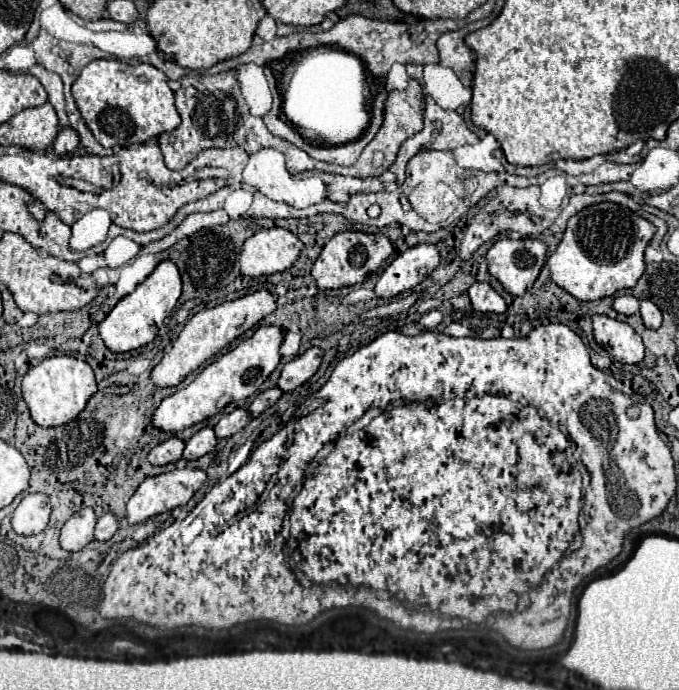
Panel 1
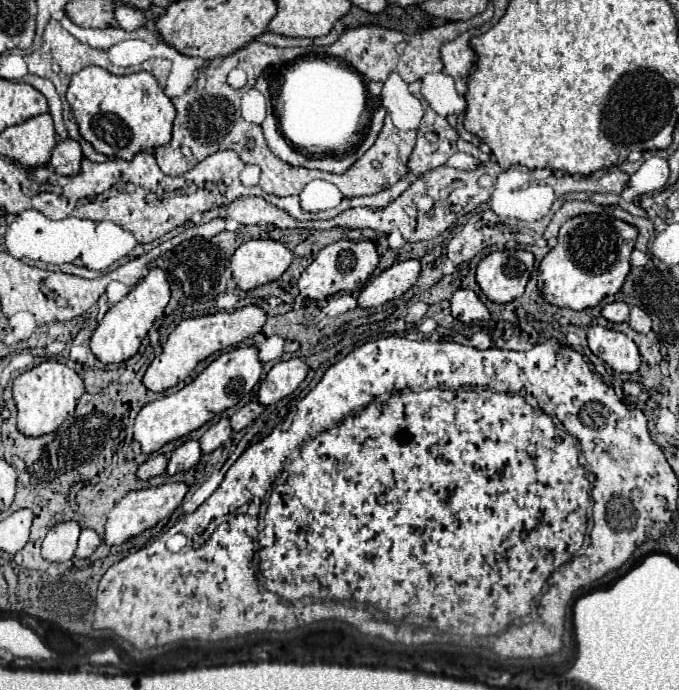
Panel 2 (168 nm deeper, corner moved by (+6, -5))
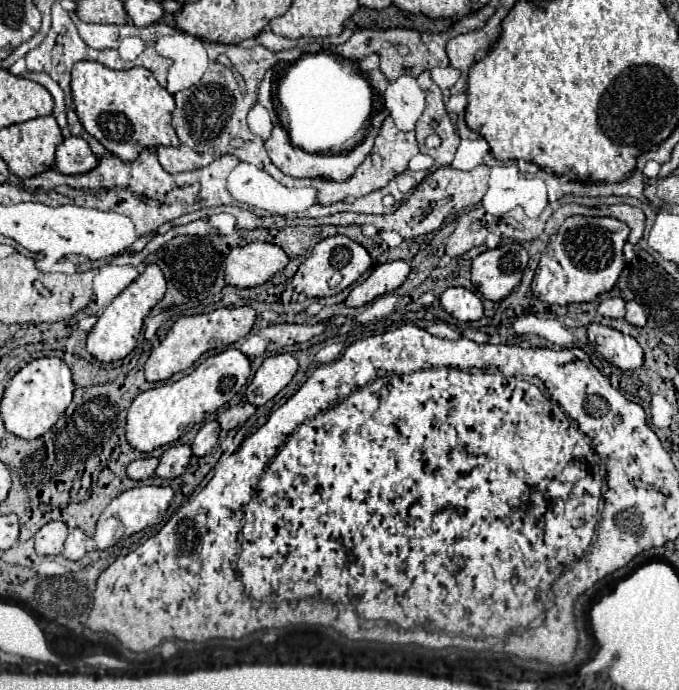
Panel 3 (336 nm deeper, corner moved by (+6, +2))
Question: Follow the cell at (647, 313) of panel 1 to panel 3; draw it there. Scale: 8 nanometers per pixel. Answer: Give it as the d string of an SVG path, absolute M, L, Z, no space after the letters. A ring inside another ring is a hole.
M626 302L626 316L624 318L634 326L644 326L646 324L646 312L638 302Z

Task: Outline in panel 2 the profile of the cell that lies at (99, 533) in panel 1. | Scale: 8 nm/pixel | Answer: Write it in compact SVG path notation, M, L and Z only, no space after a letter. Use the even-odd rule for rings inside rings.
M82 529L80 539L78 539L78 549L76 549L76 557L86 559L94 553L94 549L100 545L100 537L92 531L92 529Z

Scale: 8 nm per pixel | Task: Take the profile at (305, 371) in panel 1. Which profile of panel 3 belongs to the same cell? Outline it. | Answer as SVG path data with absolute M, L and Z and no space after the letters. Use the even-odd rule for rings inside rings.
M276 354L266 358L246 388L246 400L254 406L266 404L294 378L296 372L298 362L292 354Z

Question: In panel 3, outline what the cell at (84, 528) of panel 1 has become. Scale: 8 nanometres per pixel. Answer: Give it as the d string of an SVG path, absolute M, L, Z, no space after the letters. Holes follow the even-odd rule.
M62 520L44 524L36 534L36 552L42 556L58 556L64 552L64 540L68 536L68 526Z

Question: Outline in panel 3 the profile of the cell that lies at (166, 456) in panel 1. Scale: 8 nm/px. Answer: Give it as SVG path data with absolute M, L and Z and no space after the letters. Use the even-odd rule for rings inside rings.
M152 456L150 458L142 458L142 460L134 460L128 466L126 474L132 480L146 480L146 478L150 478L154 474L156 466L158 466L158 458L152 458Z

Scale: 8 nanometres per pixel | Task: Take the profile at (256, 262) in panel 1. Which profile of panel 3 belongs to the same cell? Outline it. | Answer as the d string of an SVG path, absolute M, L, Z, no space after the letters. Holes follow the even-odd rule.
M270 242L236 246L224 260L226 282L236 288L254 288L282 272L288 264L286 252Z

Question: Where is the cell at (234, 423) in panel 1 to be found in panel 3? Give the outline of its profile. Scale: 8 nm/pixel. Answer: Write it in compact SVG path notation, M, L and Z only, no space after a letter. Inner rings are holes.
M218 420L206 422L198 430L198 434L196 434L194 442L192 442L194 456L206 456L218 444L218 436L220 436L220 422Z

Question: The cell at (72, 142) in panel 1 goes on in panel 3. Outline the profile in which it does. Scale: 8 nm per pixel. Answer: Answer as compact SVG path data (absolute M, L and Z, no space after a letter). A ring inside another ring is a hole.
M68 136L56 148L56 168L62 174L84 174L98 164L88 142L80 136Z

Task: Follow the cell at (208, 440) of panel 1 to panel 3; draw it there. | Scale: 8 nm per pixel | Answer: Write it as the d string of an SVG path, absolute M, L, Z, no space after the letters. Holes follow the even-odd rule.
M188 444L170 446L160 456L160 464L156 468L156 476L160 476L160 478L176 478L176 476L180 476L186 470L190 458L192 458L192 448Z

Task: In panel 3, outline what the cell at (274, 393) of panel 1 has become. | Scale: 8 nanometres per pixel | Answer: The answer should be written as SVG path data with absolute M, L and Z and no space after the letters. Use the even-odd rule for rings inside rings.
M242 400L240 404L236 404L236 406L228 408L226 412L222 412L218 416L218 422L220 422L222 430L228 432L228 430L232 430L236 426L242 426L254 412L256 412L256 406L250 404L250 402L246 402L246 400Z

